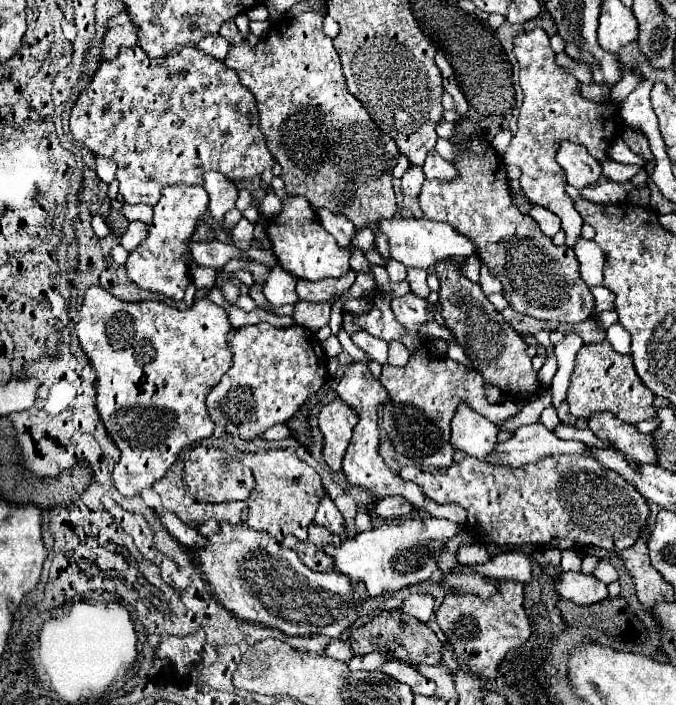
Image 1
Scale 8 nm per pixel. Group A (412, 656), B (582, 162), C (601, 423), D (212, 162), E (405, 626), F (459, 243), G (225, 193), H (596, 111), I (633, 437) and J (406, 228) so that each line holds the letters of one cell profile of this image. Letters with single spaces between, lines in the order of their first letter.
A E
B
C I
D
F J
G
H

